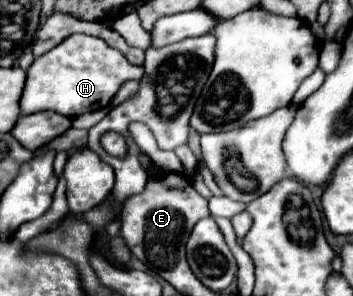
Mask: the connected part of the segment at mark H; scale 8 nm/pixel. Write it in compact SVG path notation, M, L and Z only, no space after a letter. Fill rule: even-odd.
M73 34L57 44L53 50L35 58L27 70L25 90L21 96L21 112L33 114L54 111L67 118L81 116L85 112L103 110L111 104L111 98L125 80L141 80L143 66L129 64L121 52L111 50L101 38Z

